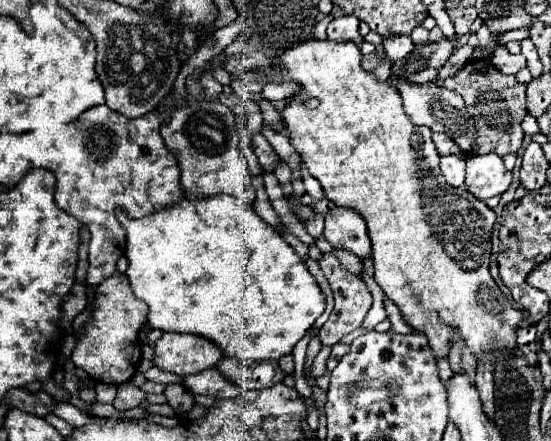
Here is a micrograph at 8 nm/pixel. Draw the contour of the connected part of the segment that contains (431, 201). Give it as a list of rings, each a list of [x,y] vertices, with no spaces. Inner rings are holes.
[[[306,39],[302,43],[298,43],[296,47],[290,47],[286,49],[282,55],[280,55],[280,67],[286,69],[286,75],[284,75],[284,81],[292,81],[292,83],[298,83],[300,85],[300,95],[294,97],[284,109],[282,109],[282,119],[286,123],[286,129],[290,133],[290,143],[292,147],[302,153],[304,157],[304,163],[308,167],[308,171],[312,173],[312,177],[316,177],[326,193],[326,197],[336,203],[336,205],[344,205],[344,207],[352,207],[356,209],[360,215],[364,215],[366,219],[366,225],[368,225],[368,235],[372,239],[372,259],[374,259],[374,265],[376,265],[376,273],[374,273],[374,279],[378,281],[378,285],[382,287],[382,291],[400,307],[404,319],[420,333],[426,333],[426,337],[430,339],[430,345],[432,345],[432,351],[434,351],[434,357],[436,359],[442,359],[448,355],[448,349],[450,349],[450,335],[454,331],[460,331],[460,335],[464,337],[464,343],[466,347],[472,349],[472,353],[478,357],[482,355],[482,347],[490,345],[490,347],[496,347],[494,349],[494,357],[498,355],[504,355],[504,353],[514,353],[516,351],[516,329],[522,321],[522,311],[514,309],[508,299],[504,297],[504,293],[498,289],[498,285],[494,283],[494,279],[490,277],[490,271],[488,271],[488,263],[490,263],[490,235],[492,235],[492,227],[494,227],[494,221],[496,221],[496,215],[494,211],[484,205],[480,199],[476,199],[474,195],[470,195],[468,191],[462,191],[462,189],[454,189],[446,183],[444,175],[440,173],[440,167],[438,167],[438,161],[440,161],[440,155],[436,153],[436,147],[432,143],[432,131],[428,127],[418,127],[410,121],[410,117],[404,113],[402,109],[402,99],[398,95],[398,91],[390,85],[390,83],[382,83],[376,79],[376,75],[368,73],[366,69],[362,69],[362,53],[358,49],[356,43],[348,41],[348,43],[336,43],[336,41],[318,41],[318,39]],[[308,99],[318,99],[320,105],[318,107],[306,107],[306,101]]]

